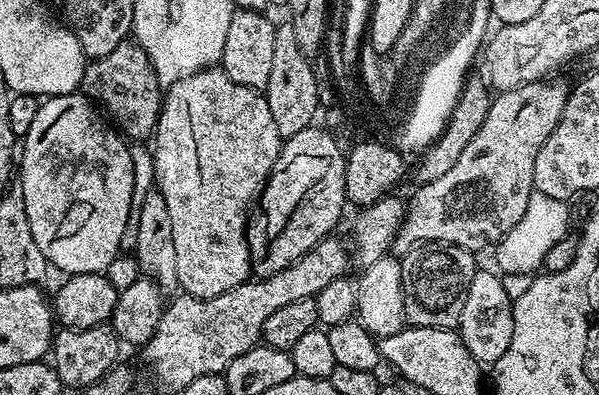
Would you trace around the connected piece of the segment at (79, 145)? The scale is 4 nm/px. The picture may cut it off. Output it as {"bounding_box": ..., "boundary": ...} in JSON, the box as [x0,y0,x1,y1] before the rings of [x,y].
{"bounding_box":[18,92,137,275],"boundary":[[[83,92],[49,97],[38,107],[38,115],[34,115],[34,123],[30,123],[30,131],[22,139],[18,184],[24,192],[30,235],[34,235],[34,243],[38,243],[53,270],[61,269],[64,275],[104,273],[113,259],[121,256],[120,244],[124,241],[124,232],[127,229],[129,232],[137,196],[136,165],[127,144],[129,142],[105,120],[101,110]]]}

